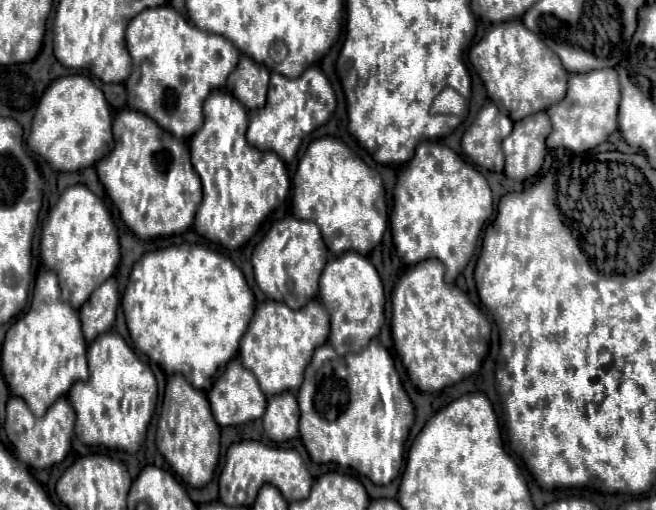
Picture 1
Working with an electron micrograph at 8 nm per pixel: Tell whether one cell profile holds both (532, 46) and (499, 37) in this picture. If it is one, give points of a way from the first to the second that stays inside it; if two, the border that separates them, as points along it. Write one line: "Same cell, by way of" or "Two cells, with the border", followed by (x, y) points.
Same cell, by way of (534, 45), (521, 31), (508, 26), (499, 31)

